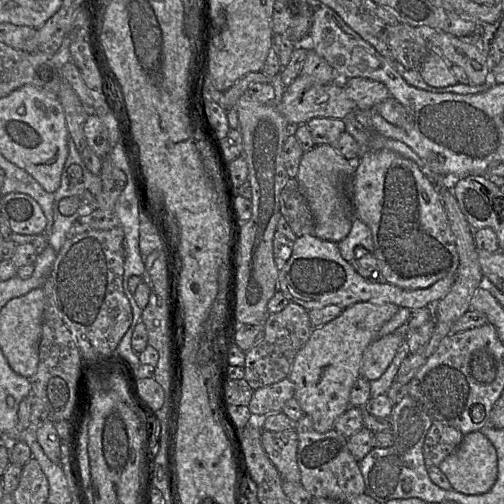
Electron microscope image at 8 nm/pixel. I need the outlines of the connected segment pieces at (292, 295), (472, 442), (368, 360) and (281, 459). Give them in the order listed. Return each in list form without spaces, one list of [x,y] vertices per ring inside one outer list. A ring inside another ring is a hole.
[[[303,235],[294,241],[291,257],[279,270],[277,290],[291,302],[307,311],[328,305],[345,309],[359,302],[391,303],[399,308],[416,310],[435,305],[451,290],[455,276],[441,279],[428,288],[403,289],[383,282],[370,282],[357,273],[354,267],[341,256],[337,243],[322,240],[314,235]]]
[[[481,431],[470,432],[464,435],[458,448],[448,455],[438,467],[449,480],[453,490],[466,495],[483,494],[488,492],[497,480],[496,449]]]
[[[390,333],[373,341],[364,351],[360,375],[369,381],[379,379],[404,343],[404,336]]]
[[[295,430],[261,433],[262,447],[276,467],[282,480],[294,484],[301,483],[300,469],[297,463],[298,435]]]

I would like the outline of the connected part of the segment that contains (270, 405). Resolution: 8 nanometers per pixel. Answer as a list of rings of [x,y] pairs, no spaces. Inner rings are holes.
[[[289,378],[254,390],[248,408],[251,414],[269,415],[280,412],[284,403],[293,398],[294,384]]]

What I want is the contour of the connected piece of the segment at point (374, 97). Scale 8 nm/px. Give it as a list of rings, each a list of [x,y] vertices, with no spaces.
[[[362,77],[348,79],[344,91],[361,111],[372,111],[375,106],[391,97],[383,83]]]

